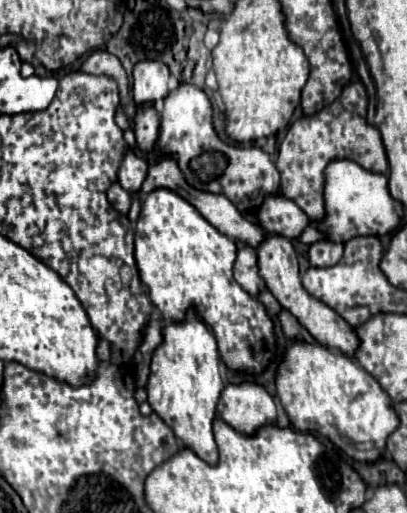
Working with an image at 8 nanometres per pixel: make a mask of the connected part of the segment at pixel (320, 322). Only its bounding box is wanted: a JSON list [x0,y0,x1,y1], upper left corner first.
[256,234,358,358]

